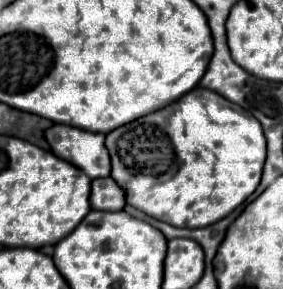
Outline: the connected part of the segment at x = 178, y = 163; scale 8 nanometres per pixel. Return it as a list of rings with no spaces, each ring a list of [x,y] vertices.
[[[195,87],[151,115],[107,133],[105,145],[111,155],[111,177],[125,191],[125,201],[135,209],[175,227],[207,227],[227,217],[259,185],[265,163],[265,135],[261,123],[235,111],[225,99],[209,89]]]

